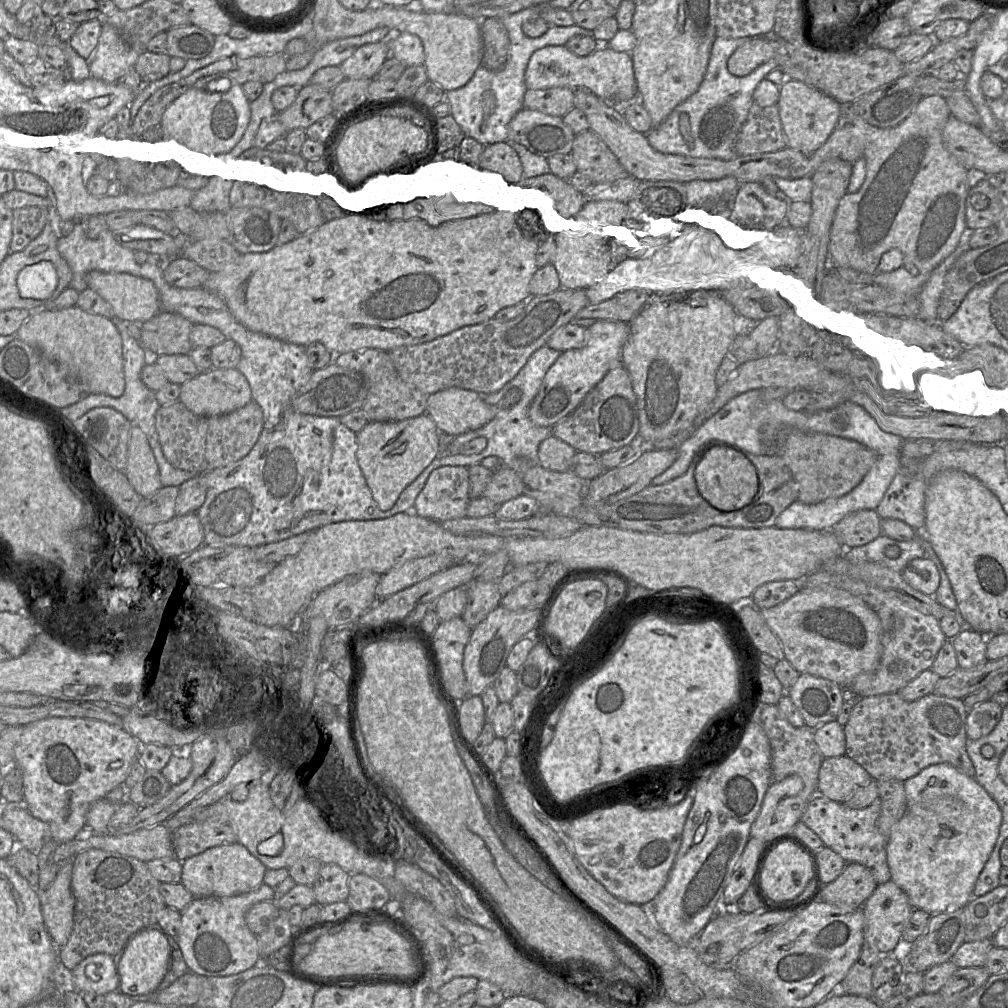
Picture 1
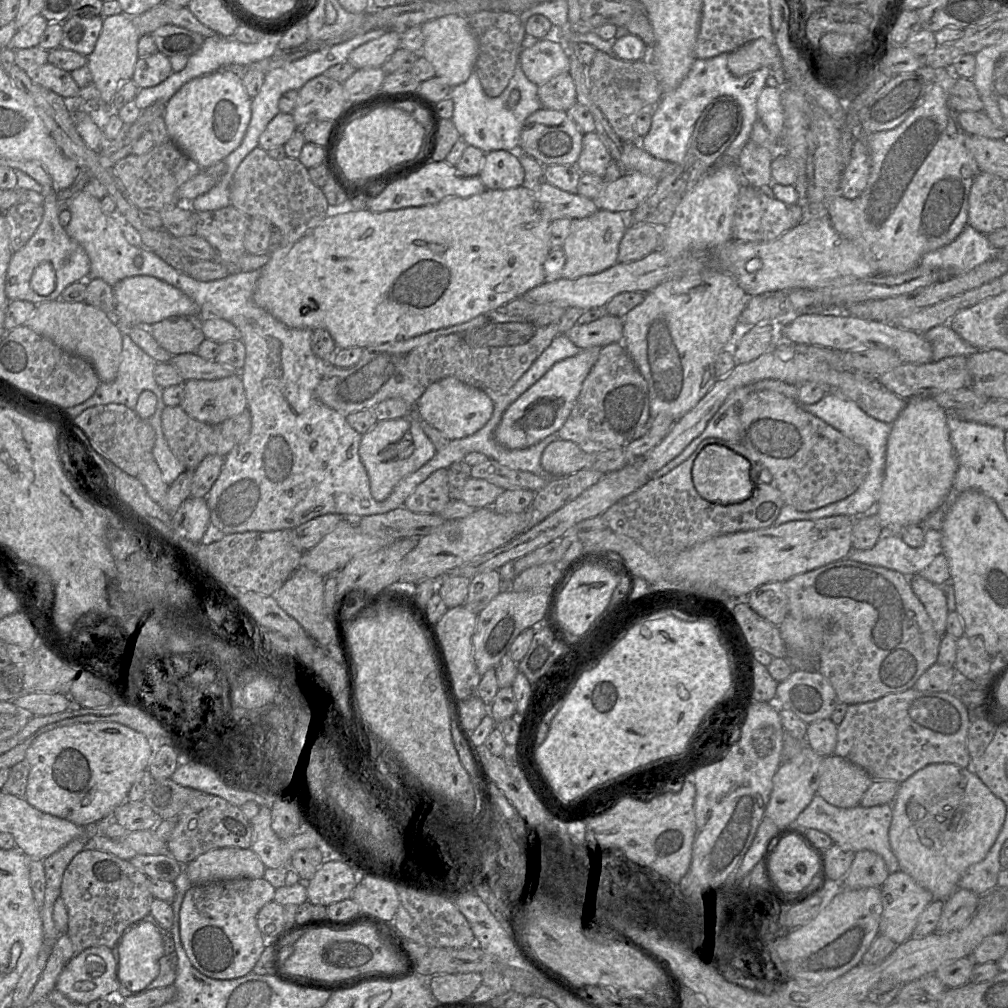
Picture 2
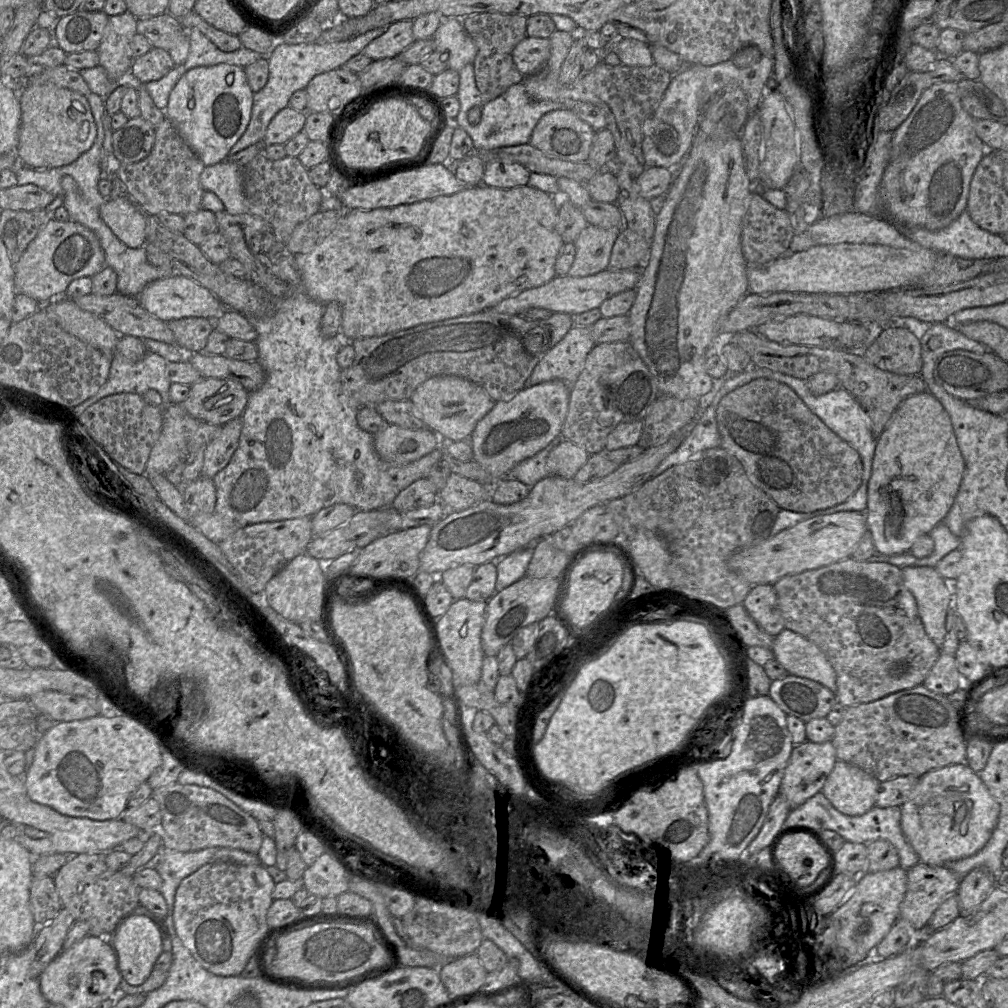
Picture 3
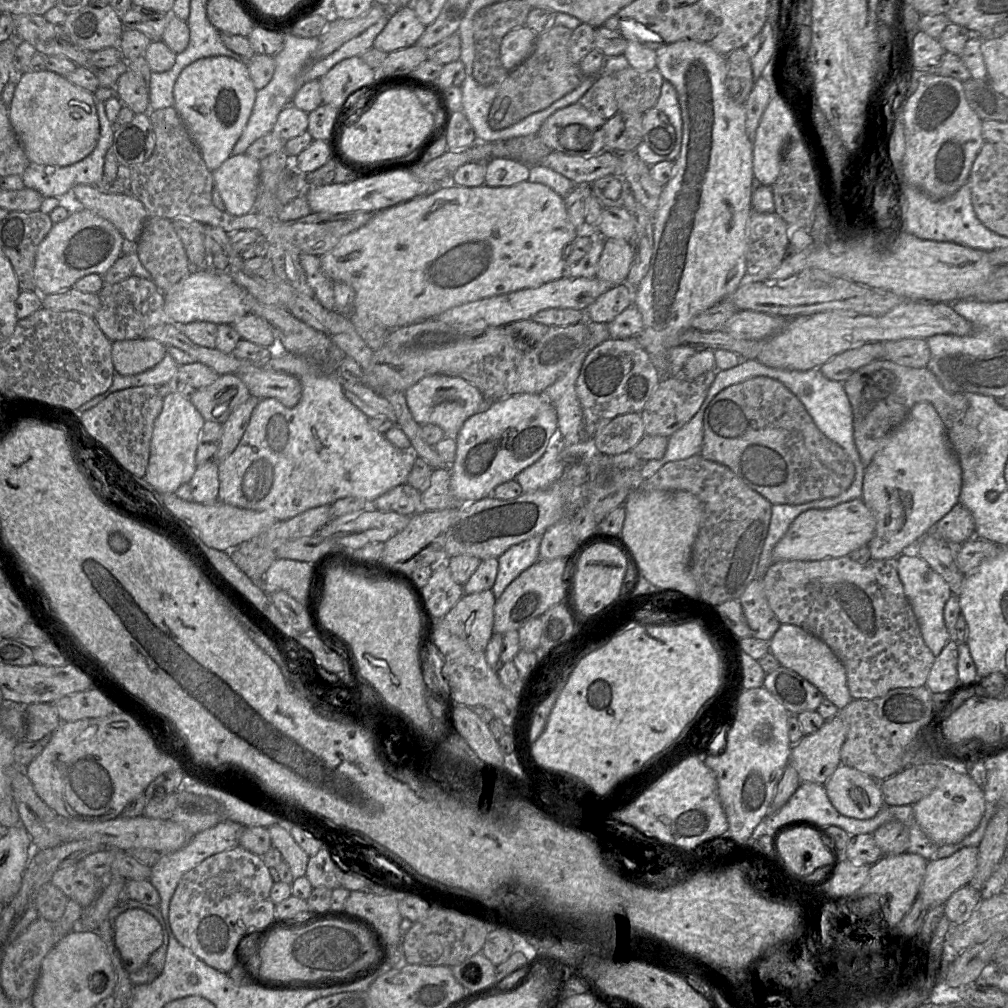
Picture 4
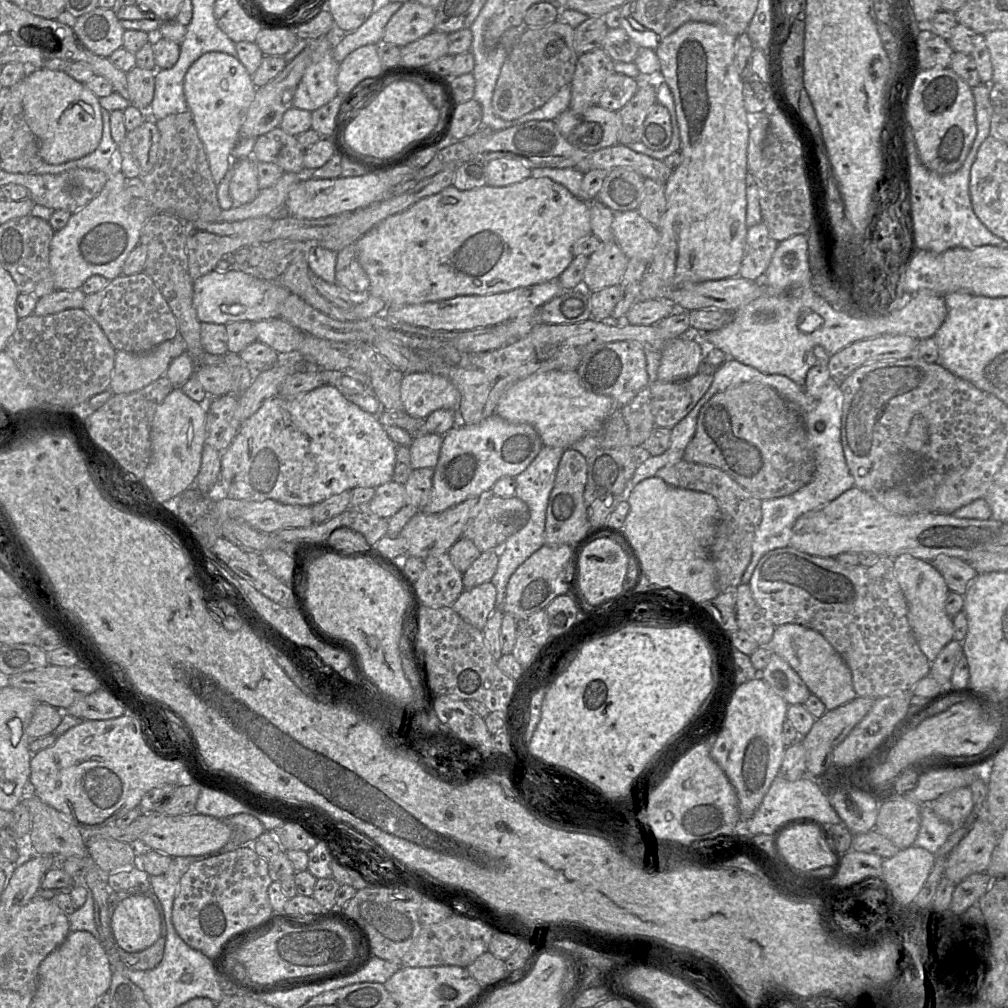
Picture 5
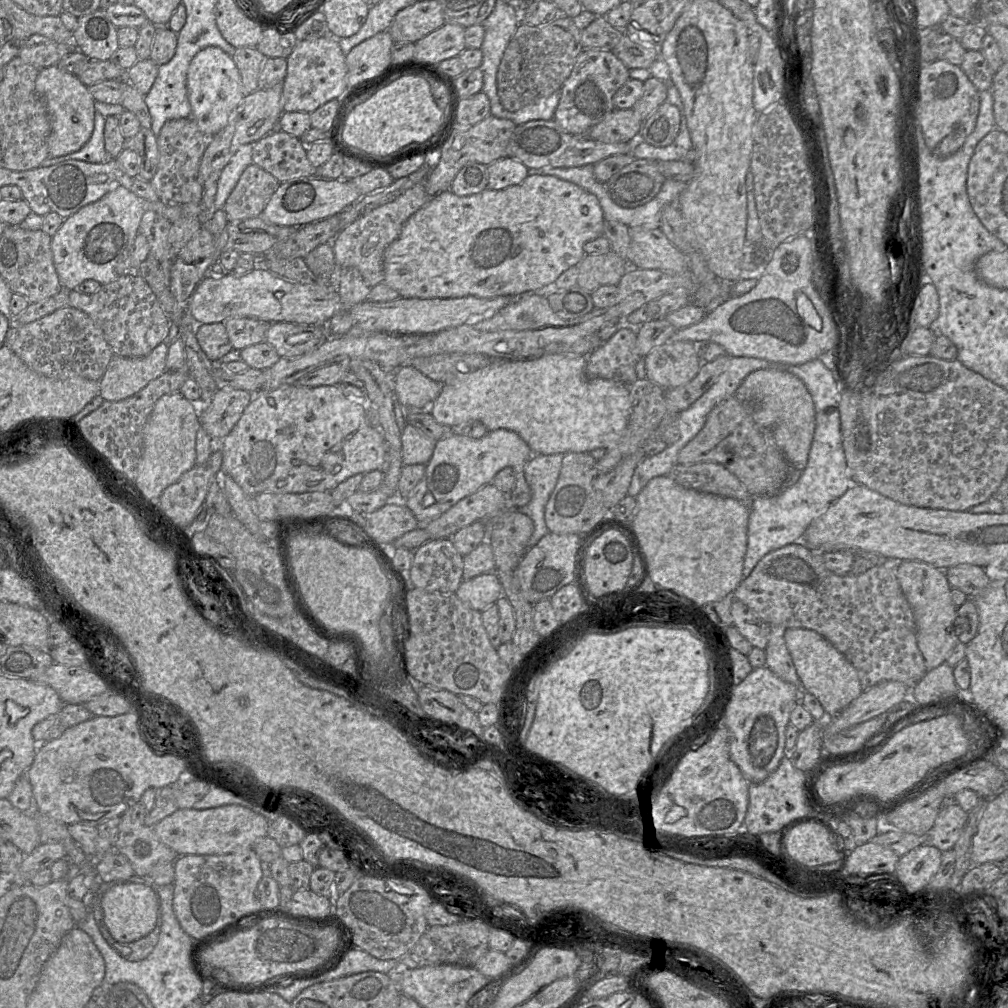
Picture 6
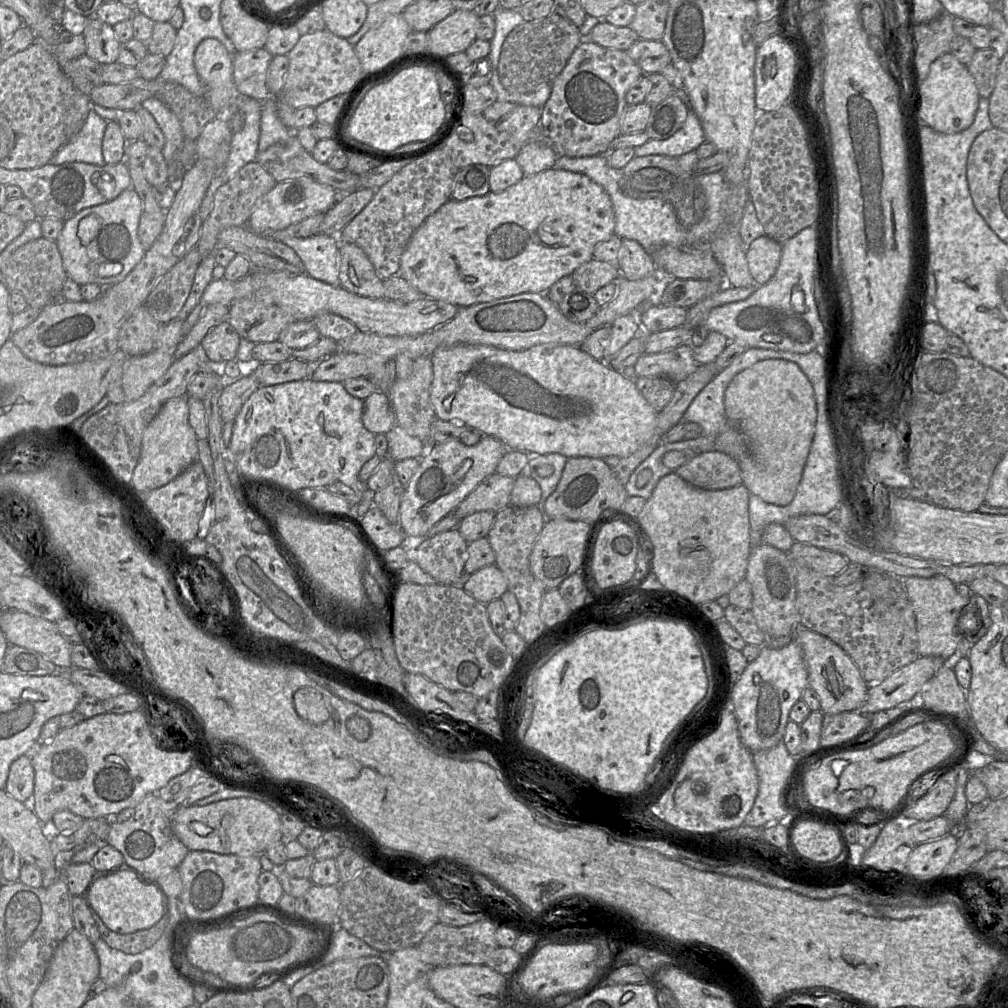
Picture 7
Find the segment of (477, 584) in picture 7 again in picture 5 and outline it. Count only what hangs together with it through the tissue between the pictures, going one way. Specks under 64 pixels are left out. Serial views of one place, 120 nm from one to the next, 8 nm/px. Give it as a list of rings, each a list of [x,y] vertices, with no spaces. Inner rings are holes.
[[[491,581],[464,589],[451,606],[466,622],[483,630],[496,609],[496,588]]]

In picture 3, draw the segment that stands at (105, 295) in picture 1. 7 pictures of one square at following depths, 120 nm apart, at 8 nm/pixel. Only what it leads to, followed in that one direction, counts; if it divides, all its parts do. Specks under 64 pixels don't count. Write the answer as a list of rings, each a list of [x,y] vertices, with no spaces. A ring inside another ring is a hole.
[[[174,274],[167,277],[150,282],[138,295],[139,304],[150,314],[161,319],[164,322],[187,318],[187,317],[203,317],[207,319],[218,319],[225,312],[224,304],[208,289],[199,285],[195,281]]]

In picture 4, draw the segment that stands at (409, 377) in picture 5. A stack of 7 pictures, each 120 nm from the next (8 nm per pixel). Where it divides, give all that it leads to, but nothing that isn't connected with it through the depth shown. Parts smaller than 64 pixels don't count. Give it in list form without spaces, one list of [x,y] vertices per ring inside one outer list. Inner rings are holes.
[[[425,376],[404,393],[413,419],[421,426],[425,424],[438,425],[446,437],[456,437],[469,417],[488,410],[492,404],[484,401],[484,396],[474,385],[457,376]]]

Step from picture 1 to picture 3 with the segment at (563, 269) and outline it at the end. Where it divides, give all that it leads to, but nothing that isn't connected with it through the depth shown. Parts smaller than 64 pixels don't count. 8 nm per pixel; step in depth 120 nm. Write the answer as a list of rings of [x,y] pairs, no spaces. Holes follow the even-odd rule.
[[[588,225],[573,242],[576,248],[574,262],[567,273],[584,277],[608,269],[613,245],[621,228],[601,228]]]

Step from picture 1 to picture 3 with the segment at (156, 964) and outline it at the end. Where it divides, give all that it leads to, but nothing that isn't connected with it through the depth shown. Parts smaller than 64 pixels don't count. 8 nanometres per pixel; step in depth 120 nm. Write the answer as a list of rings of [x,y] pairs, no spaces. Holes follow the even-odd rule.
[[[128,914],[118,925],[111,949],[122,978],[137,986],[146,981],[153,966],[163,952],[162,940],[157,925],[144,915]]]

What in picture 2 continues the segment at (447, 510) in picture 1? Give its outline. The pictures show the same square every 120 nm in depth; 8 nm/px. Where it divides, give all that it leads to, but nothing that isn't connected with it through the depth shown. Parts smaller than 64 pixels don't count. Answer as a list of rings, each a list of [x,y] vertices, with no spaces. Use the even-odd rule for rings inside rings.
[[[441,468],[420,483],[402,507],[414,513],[438,514],[450,501],[448,470]]]

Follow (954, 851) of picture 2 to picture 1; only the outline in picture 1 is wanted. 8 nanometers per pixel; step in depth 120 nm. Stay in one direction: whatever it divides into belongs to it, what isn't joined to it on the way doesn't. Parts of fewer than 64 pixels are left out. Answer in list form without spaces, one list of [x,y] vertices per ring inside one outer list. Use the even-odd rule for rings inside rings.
[[[947,763],[924,768],[904,781],[907,808],[893,826],[887,841],[887,861],[893,881],[909,898],[914,909],[931,915],[967,905],[975,883],[989,859],[1000,833],[1002,811],[996,801],[976,781]]]

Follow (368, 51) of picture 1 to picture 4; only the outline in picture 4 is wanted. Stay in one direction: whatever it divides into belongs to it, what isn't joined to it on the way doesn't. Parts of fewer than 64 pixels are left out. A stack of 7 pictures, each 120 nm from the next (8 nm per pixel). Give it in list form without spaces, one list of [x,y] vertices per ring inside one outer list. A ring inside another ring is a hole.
[[[412,5],[402,7],[390,17],[373,47],[386,53],[410,47],[417,43],[425,28]]]

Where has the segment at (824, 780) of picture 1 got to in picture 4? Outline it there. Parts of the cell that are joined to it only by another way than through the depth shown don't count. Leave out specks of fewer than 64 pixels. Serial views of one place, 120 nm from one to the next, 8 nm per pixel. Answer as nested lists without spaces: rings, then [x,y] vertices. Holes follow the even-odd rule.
[[[843,764],[836,768],[824,787],[832,805],[844,816],[870,819],[884,806],[879,781]]]

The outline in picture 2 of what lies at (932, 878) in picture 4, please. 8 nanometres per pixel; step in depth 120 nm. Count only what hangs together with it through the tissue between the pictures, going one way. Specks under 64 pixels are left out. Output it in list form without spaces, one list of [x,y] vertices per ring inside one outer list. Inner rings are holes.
[[[891,873],[881,886],[883,911],[879,935],[885,935],[897,945],[913,937],[918,919],[934,900],[933,894],[909,874]]]

